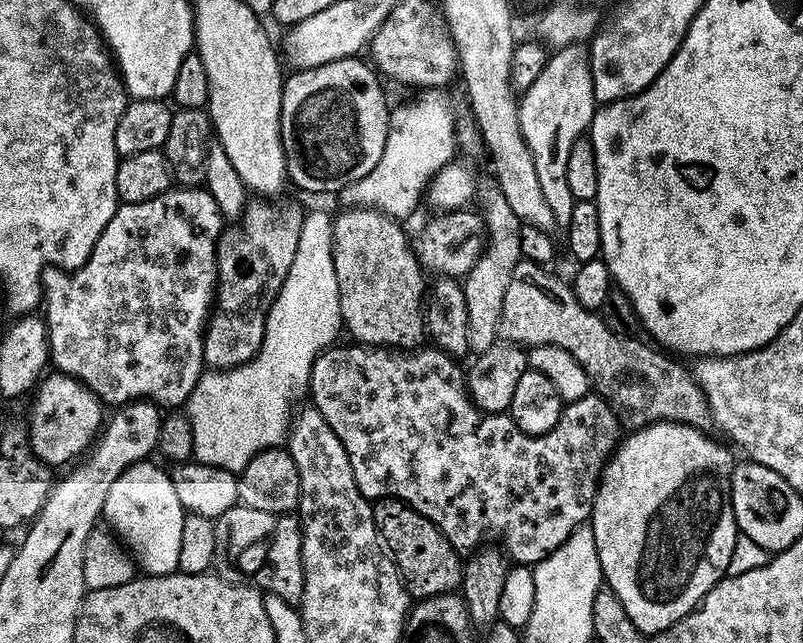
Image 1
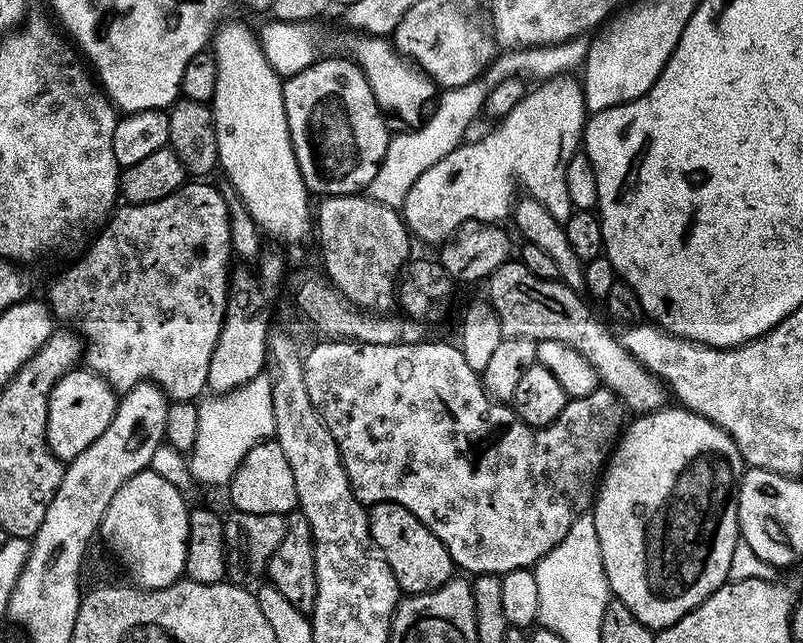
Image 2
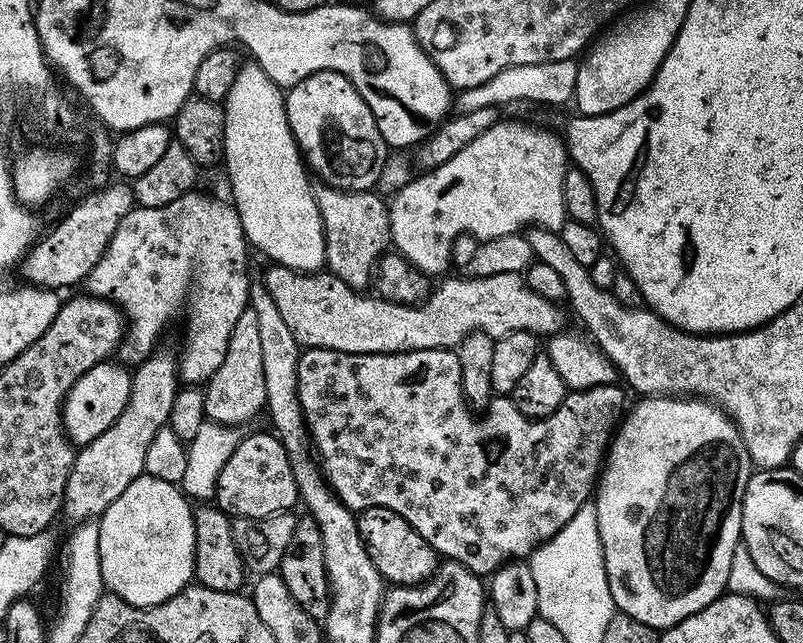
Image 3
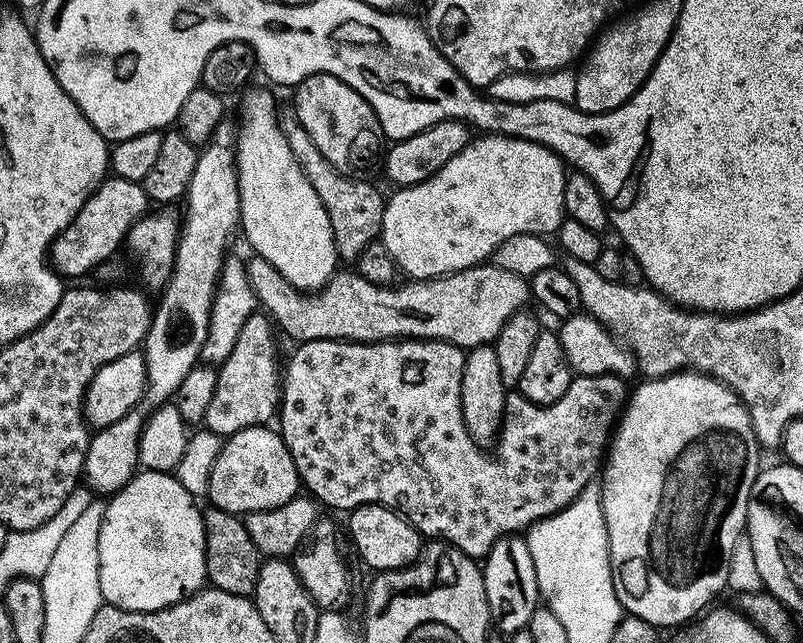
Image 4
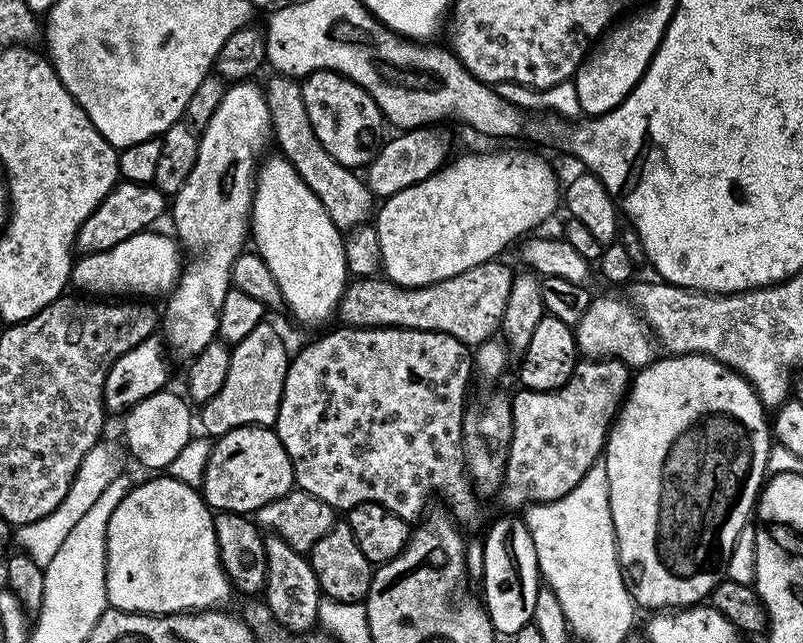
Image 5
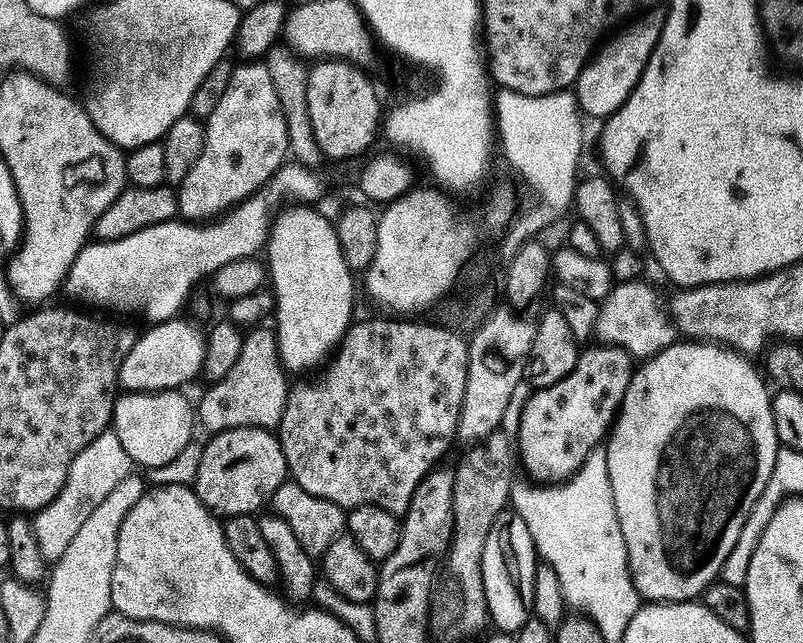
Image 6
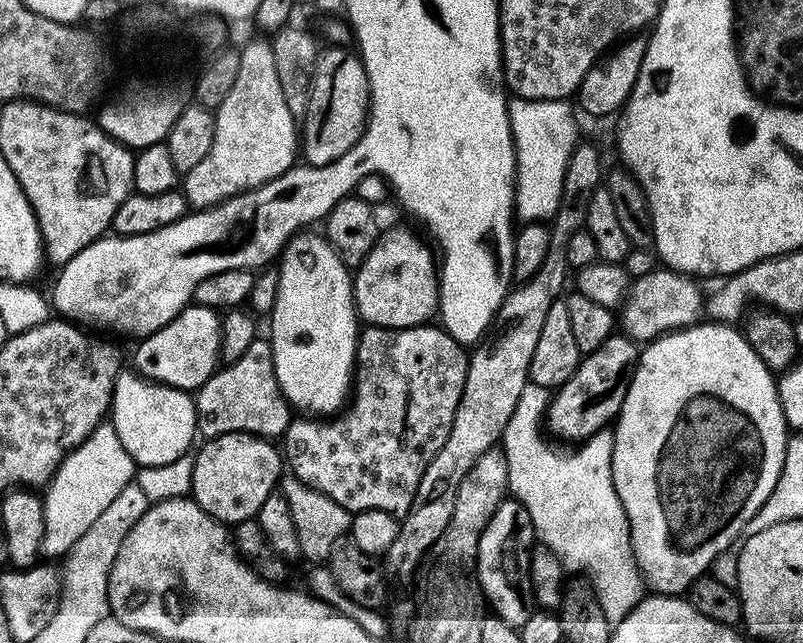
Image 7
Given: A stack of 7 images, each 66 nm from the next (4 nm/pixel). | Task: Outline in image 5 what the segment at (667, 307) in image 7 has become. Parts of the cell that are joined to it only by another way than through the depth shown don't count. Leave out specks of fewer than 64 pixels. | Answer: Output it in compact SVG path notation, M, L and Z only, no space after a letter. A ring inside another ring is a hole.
M598 295L592 299L590 306L586 306L586 314L574 325L577 353L590 360L620 360L629 370L647 368L654 359L654 337L643 316L624 300Z

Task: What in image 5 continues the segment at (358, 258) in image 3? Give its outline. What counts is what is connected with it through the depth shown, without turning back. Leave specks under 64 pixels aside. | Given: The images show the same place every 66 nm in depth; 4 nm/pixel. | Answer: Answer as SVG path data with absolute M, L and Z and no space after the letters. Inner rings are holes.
M272 74L264 88L264 97L270 110L272 136L277 144L279 155L283 156L298 170L302 182L314 190L318 202L326 206L326 214L341 230L359 228L374 216L374 197L368 185L353 169L339 164L335 158L318 142L314 126L310 126L310 114L306 114L306 98L302 98L302 84L299 79L283 74Z

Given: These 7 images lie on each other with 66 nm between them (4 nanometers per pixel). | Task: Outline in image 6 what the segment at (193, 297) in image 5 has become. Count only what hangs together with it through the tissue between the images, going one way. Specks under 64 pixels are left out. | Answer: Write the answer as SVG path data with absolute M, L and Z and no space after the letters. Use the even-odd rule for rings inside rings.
M237 63L232 69L230 86L226 86L226 94L222 94L222 102L218 102L214 114L206 118L202 154L198 154L194 170L190 170L190 174L186 174L178 186L180 216L188 222L208 222L219 217L229 208L243 202L247 196L253 196L284 165L289 156L286 118L282 114L282 106L278 106L278 90L274 90L267 63Z

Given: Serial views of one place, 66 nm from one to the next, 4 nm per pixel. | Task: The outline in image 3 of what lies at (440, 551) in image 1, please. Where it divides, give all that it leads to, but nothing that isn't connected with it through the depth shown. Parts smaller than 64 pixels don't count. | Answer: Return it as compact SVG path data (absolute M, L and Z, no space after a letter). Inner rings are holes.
M374 506L363 509L357 515L356 521L370 558L389 585L420 584L436 573L438 554L430 542L422 538L422 534L418 534L416 527L402 514L390 508Z

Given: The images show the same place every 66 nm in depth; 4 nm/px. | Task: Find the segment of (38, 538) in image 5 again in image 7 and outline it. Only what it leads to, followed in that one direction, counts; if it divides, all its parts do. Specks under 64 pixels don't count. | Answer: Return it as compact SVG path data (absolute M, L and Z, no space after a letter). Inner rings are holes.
M111 426L95 428L91 436L87 436L79 446L65 455L64 460L56 467L56 472L46 485L46 491L42 496L44 501L43 548L60 548L67 554L86 533L86 530L90 529L90 526L101 517L102 510L106 509L114 498L117 498L123 487L134 480L137 468L136 461L130 458L130 454L122 446L122 442L117 438Z

